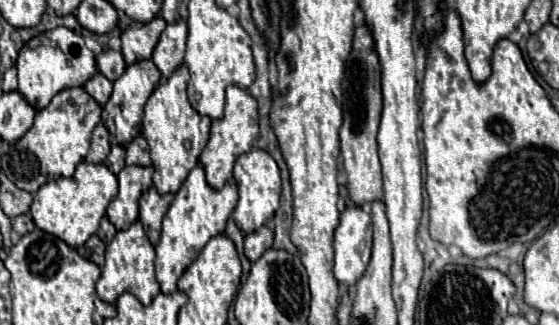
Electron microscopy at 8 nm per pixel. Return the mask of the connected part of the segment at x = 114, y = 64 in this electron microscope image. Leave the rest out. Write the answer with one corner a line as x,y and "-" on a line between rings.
102,50
100,54
96,54
96,66
108,80
116,80
118,76
122,76
126,62
118,50

